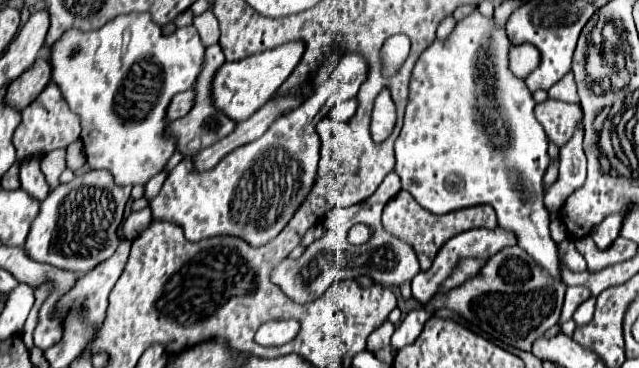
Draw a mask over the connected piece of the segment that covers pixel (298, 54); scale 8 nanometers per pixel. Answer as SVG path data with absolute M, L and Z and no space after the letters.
M289 41L285 45L279 45L263 53L255 53L241 61L225 63L219 69L219 87L213 87L215 107L225 111L237 123L249 119L259 107L263 107L277 93L277 89L287 81L287 77L299 65L303 57L303 45L305 45L303 41Z

